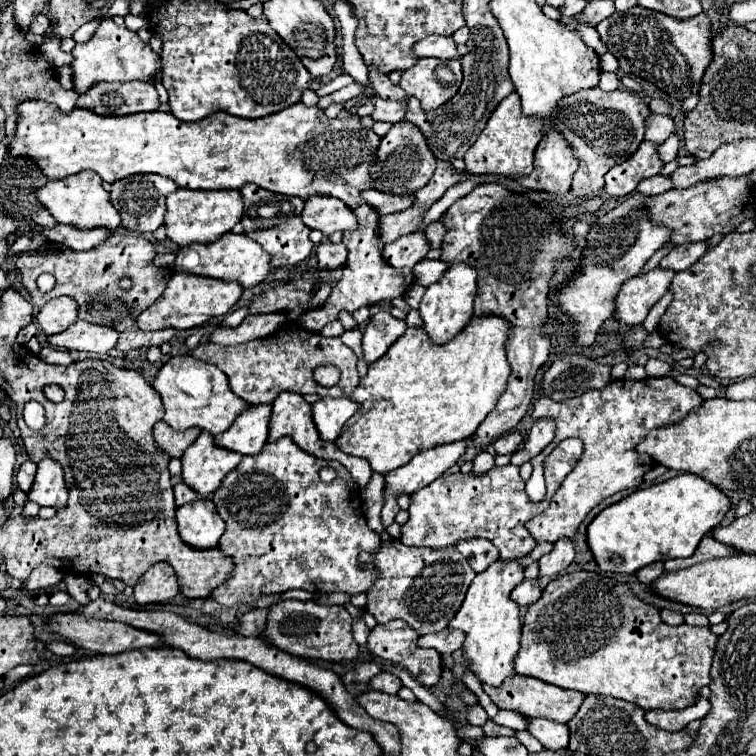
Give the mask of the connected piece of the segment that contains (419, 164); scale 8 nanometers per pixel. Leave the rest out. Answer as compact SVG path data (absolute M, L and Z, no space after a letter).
M398 122L390 128L390 132L382 138L376 150L376 158L378 162L374 162L374 168L370 168L368 174L372 178L372 188L380 192L390 192L390 194L400 194L400 196L414 194L430 182L436 170L436 158L428 150L422 132L418 132L418 128L406 122Z

